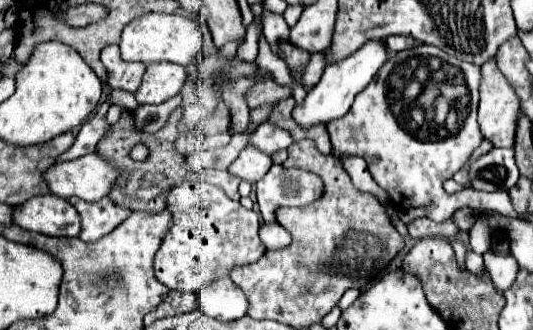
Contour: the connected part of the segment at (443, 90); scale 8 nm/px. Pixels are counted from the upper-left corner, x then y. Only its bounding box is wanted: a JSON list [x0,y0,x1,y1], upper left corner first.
[327,45,517,223]

